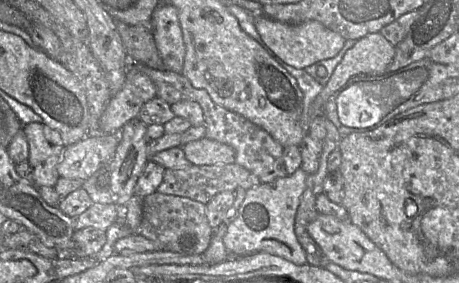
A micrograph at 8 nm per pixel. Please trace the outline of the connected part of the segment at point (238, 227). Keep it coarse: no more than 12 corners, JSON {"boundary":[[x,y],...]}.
{"boundary":[[301,168],[246,190],[223,242],[307,264],[295,217]]}

